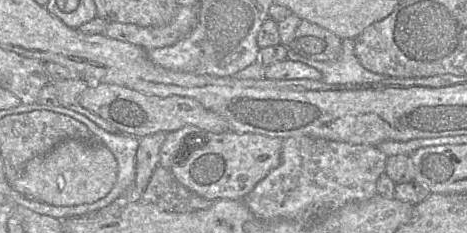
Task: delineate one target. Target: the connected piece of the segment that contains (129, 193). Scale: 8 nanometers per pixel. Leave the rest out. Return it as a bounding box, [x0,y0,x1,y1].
[118,132,167,205]

